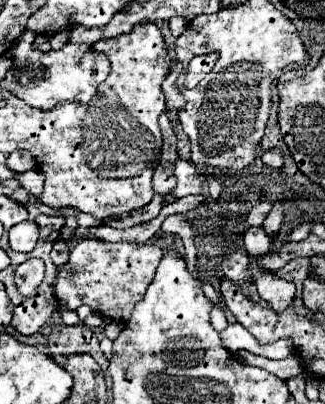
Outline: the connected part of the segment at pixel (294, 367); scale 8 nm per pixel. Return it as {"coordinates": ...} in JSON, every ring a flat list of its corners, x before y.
{"coordinates":[[239,350,239,352,235,352,235,356,237,356,241,362,267,370,282,380,297,376,304,371,304,366,300,358,293,353,283,360,271,360,265,358,265,356,251,354,251,352,247,352,247,350]]}

